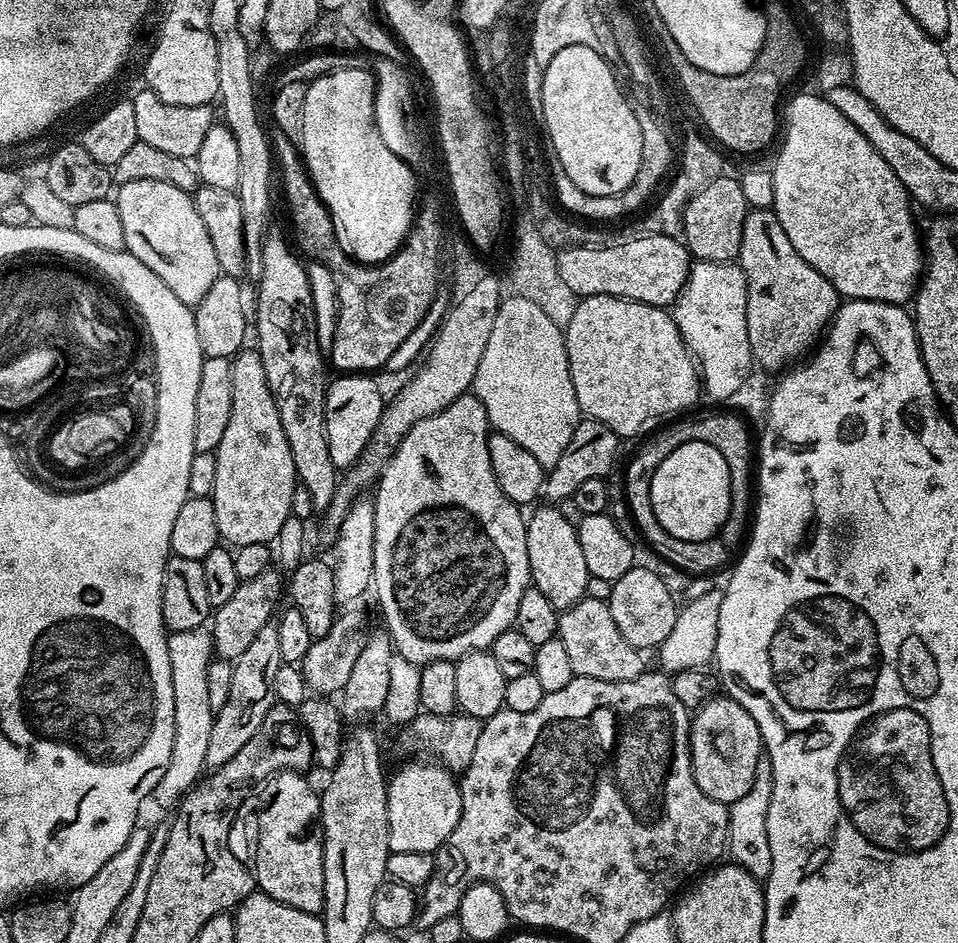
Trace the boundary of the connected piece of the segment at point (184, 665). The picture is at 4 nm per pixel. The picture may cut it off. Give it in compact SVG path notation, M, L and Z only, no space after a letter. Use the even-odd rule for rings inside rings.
M202 627L169 632L168 649L170 679L174 682L174 750L170 754L170 766L166 766L164 784L196 786L206 772L206 750L214 719L210 710L210 685L206 682L206 670L214 659L211 631Z

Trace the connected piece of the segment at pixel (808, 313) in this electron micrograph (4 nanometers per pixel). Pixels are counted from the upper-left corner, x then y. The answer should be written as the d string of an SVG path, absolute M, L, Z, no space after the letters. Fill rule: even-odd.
M753 208L746 218L742 226L742 246L738 263L748 279L746 328L750 334L753 361L759 367L761 364L762 367L779 373L780 364L791 365L807 357L817 347L818 341L825 335L828 325L836 315L838 293L830 281L822 278L822 274L818 274L818 270L814 270L814 266L810 266L810 262L806 262L806 258L802 258L798 250L794 250L790 238L786 238L786 230L782 230L782 222L778 222L776 213L771 208Z

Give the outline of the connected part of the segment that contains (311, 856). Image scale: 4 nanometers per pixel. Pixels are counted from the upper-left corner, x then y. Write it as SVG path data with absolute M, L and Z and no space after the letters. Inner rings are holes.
M278 772L263 785L264 809L260 812L260 849L256 852L256 864L254 863L254 875L256 886L270 898L282 902L286 906L294 906L294 910L303 912L323 913L324 910L324 834L320 831L320 792L312 789L312 784L307 780L307 775L298 772Z

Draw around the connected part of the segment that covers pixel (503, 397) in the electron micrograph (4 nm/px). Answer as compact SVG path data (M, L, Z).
M517 294L500 302L471 391L482 402L489 425L550 469L570 446L582 413L568 369L564 333L534 302Z

